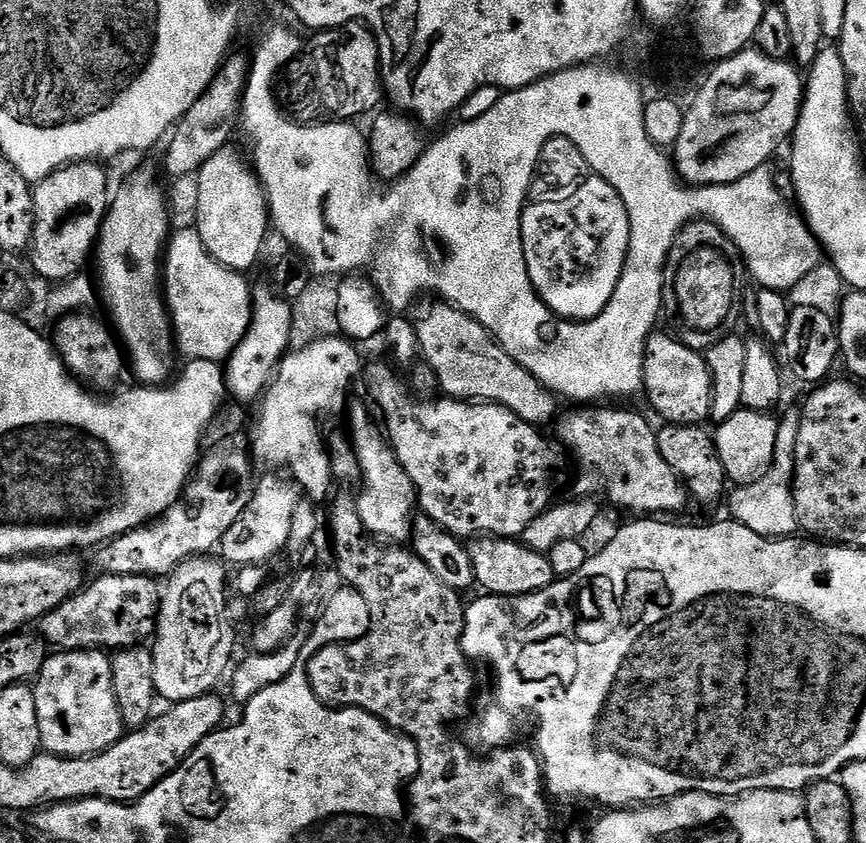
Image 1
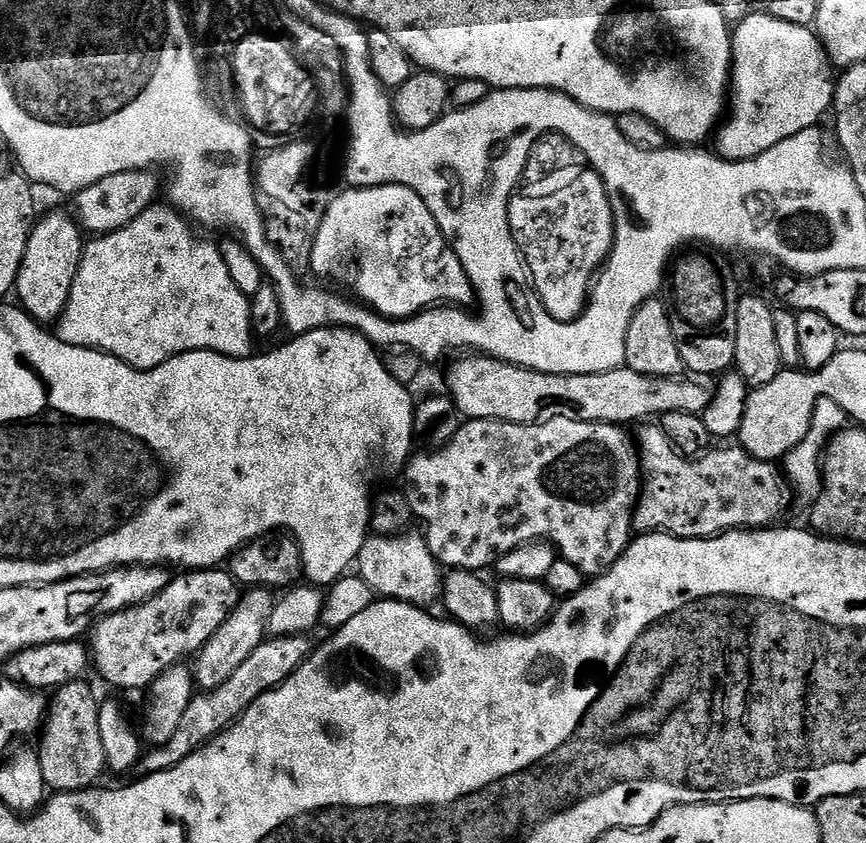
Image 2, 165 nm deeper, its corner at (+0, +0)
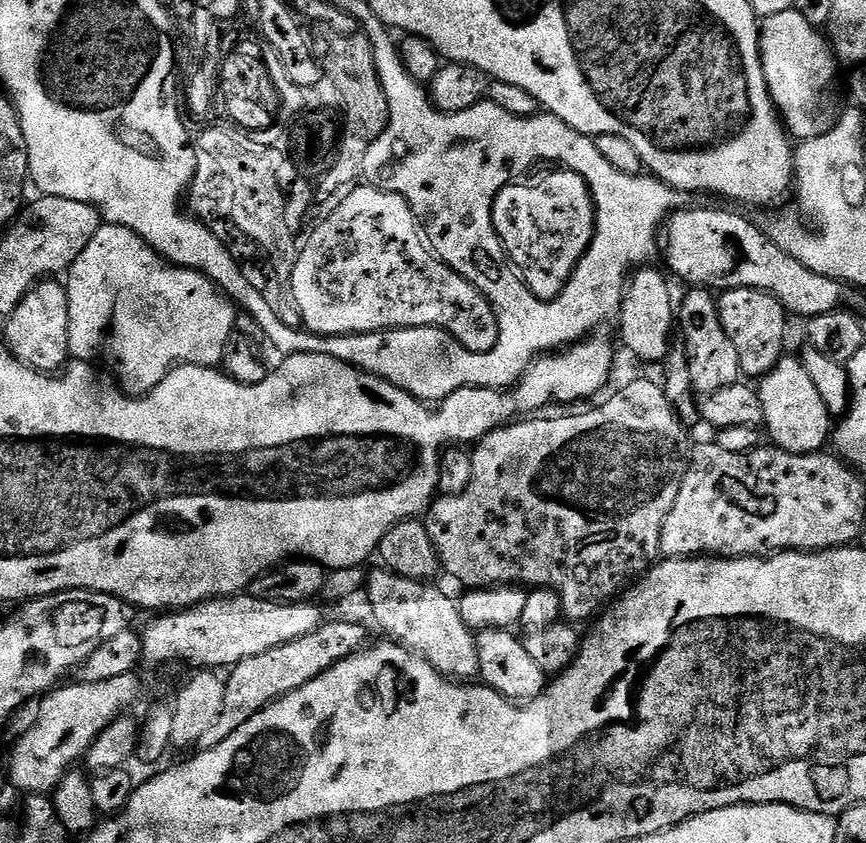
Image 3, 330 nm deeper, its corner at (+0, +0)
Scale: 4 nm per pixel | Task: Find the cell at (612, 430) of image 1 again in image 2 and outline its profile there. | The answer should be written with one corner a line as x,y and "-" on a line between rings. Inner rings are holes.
644,422
639,425
638,451
640,454
640,471
642,473
642,487
640,490
640,501
636,503
636,512
632,515
632,526
637,533
647,534
649,532
666,532
670,536
678,536
682,540
706,540
709,536
719,536
722,532
735,532
737,530
759,530
777,523
780,511
784,508
784,488
786,492
786,480
781,469
775,463
767,460
754,458
739,446
720,446
720,449
709,450
697,455
695,459
683,456
670,442
670,438
660,429
659,423

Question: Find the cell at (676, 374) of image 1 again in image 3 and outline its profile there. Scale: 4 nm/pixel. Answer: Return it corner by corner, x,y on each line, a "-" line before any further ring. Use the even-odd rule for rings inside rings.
656,266
638,268
632,273
628,287
624,290
624,301
618,317
620,336
624,339
625,346
640,360
663,361
673,343
672,332
674,336
674,321
678,312
675,307
672,309
672,288
668,285
669,277
661,272

